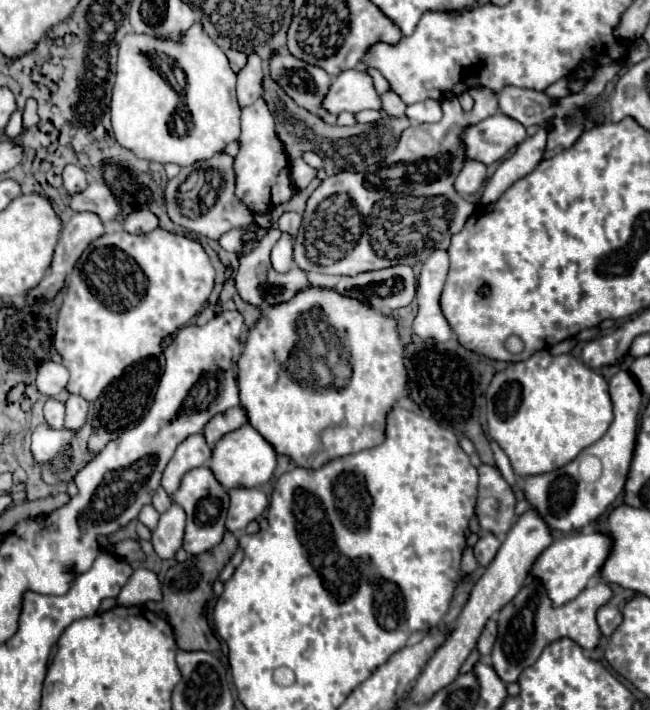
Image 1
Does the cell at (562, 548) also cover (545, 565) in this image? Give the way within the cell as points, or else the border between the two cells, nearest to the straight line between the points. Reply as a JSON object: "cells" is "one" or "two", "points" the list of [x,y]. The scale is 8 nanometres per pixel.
{"cells":"one","points":[[547,560]]}

